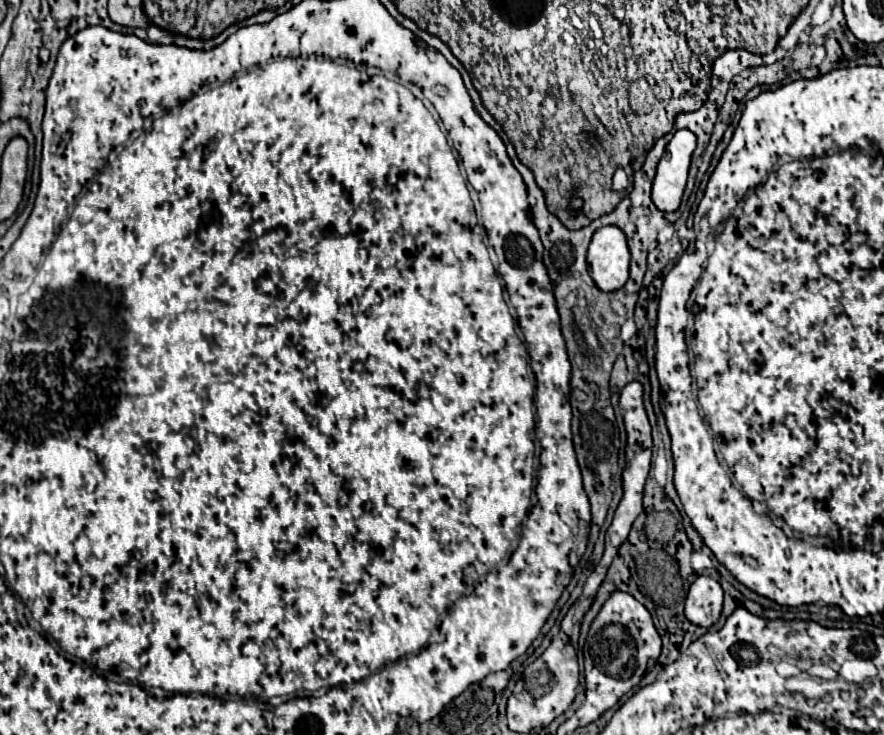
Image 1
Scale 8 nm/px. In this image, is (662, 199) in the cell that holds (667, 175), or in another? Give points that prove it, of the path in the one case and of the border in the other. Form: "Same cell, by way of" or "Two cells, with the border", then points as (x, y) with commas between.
Same cell, by way of (662, 187)

